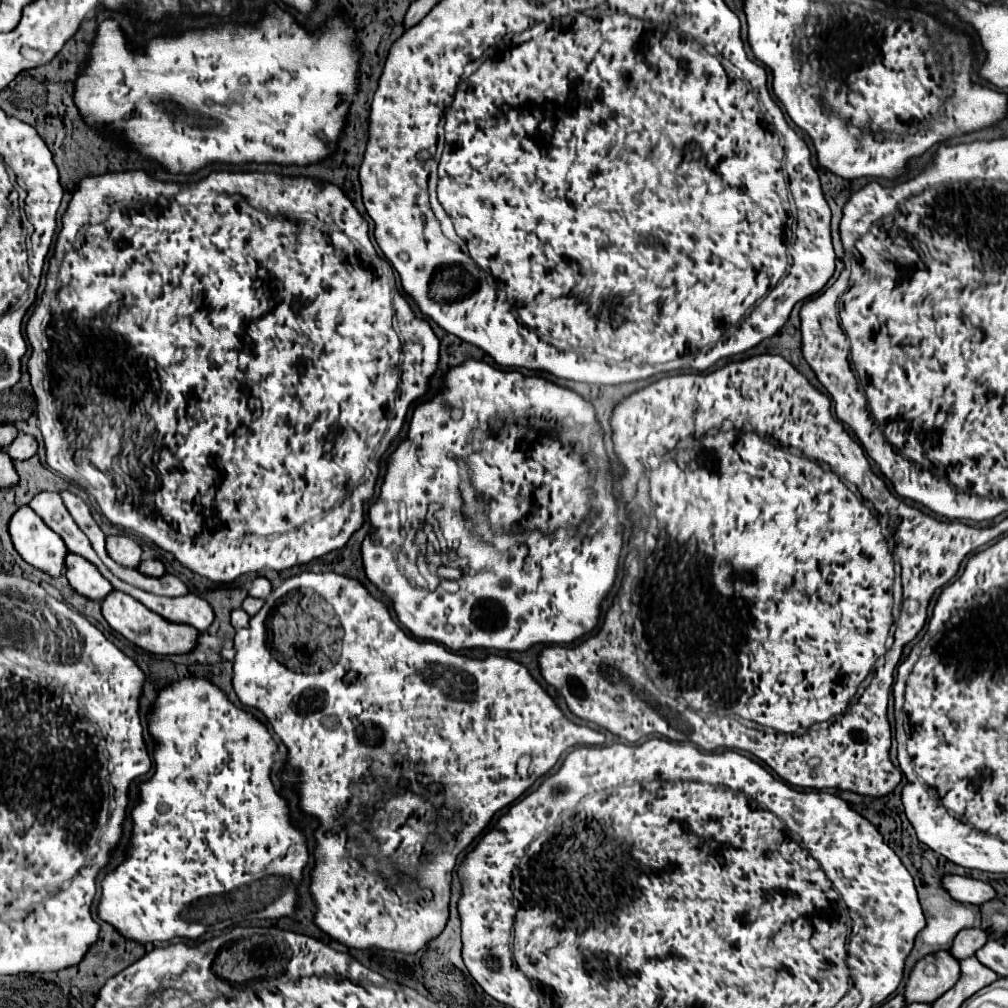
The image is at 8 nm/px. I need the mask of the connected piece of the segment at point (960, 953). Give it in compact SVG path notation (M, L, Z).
M968 928L968 930L962 930L958 932L958 936L954 938L954 944L950 948L950 954L956 958L956 960L962 960L962 958L970 958L974 956L974 952L978 948L982 948L986 944L986 932L980 930L980 928Z

